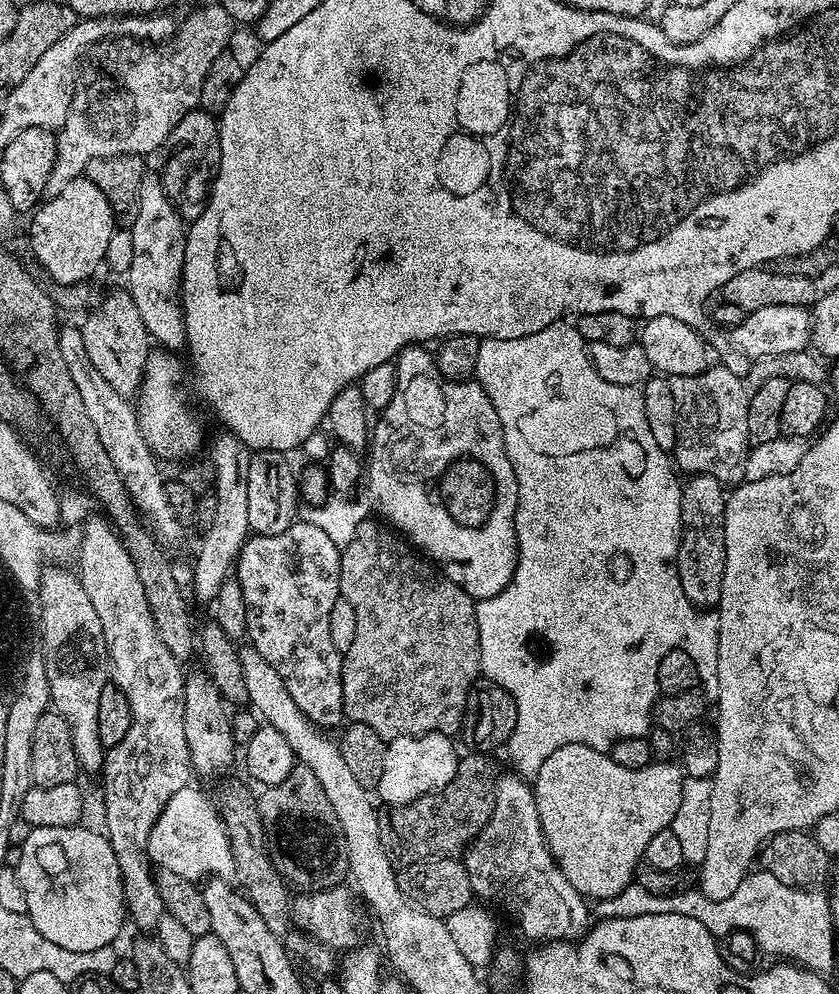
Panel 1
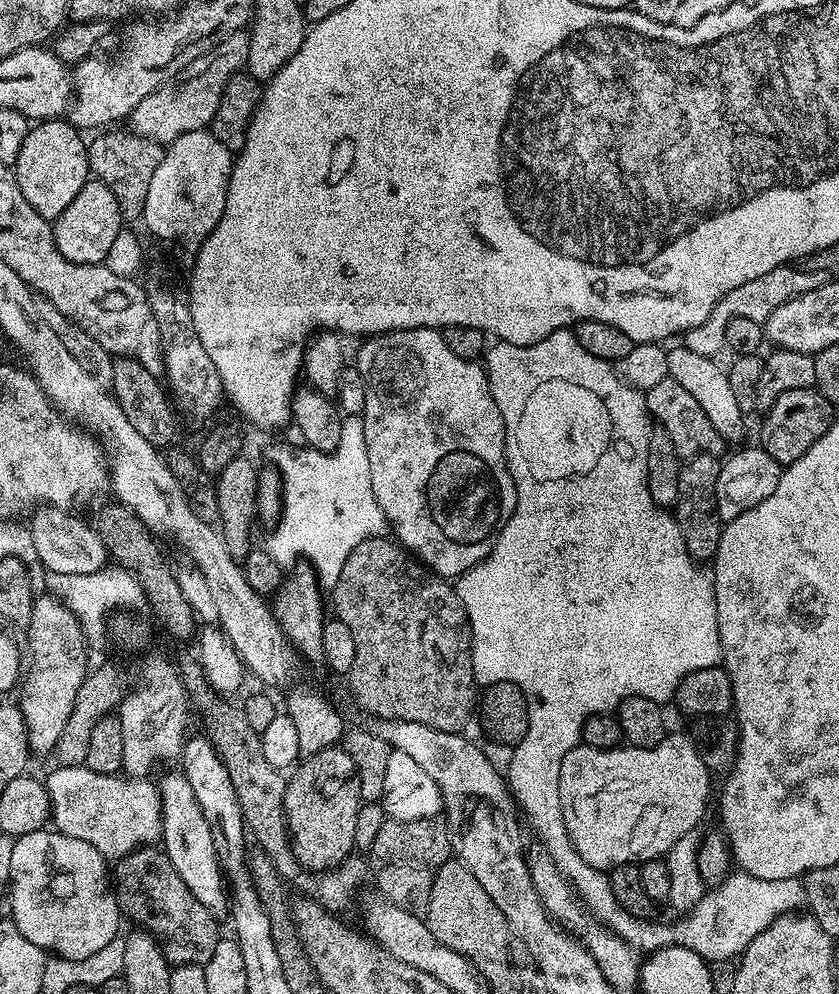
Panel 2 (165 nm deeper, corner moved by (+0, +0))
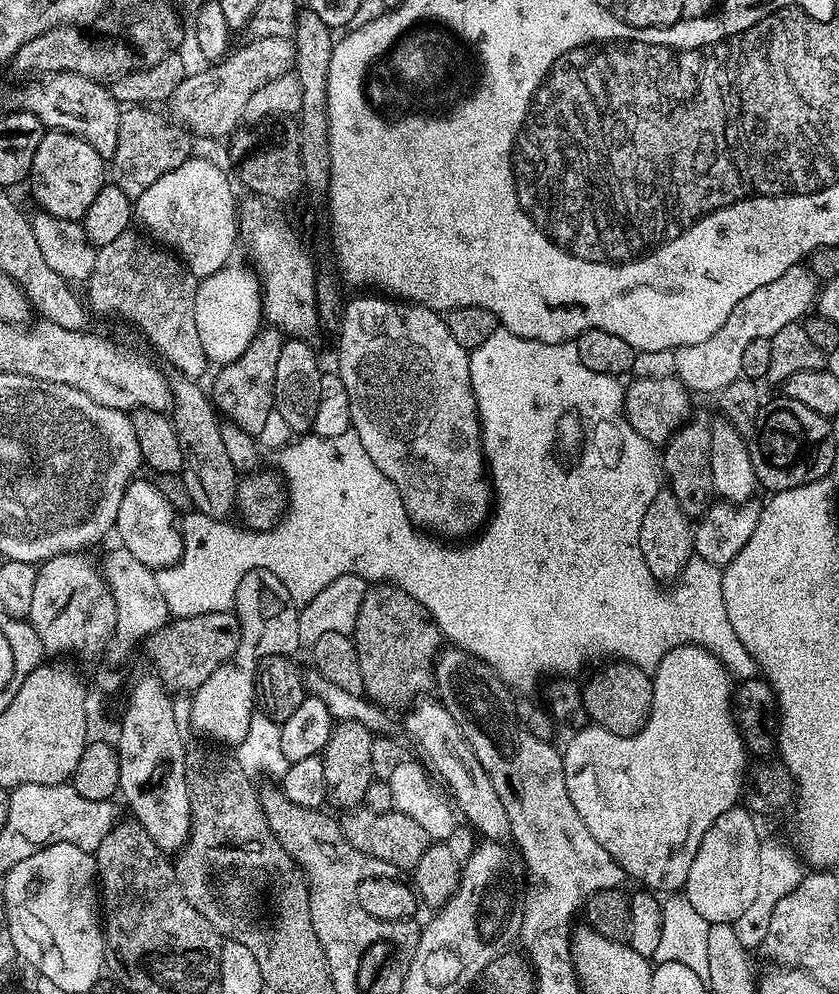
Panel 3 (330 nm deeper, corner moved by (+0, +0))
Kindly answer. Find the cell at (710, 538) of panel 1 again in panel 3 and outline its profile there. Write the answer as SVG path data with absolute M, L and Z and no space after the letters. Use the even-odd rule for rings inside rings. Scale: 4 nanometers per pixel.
M692 414L662 448L662 467L667 487L689 518L703 516L714 503L714 474L710 474L711 437L712 420Z

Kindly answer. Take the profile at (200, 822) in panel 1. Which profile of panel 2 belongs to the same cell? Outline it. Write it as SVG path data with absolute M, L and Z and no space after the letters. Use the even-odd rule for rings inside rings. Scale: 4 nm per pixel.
M56 766L53 769L46 776L46 787L52 803L50 820L55 831L90 842L108 862L120 860L138 847L155 845L161 839L164 819L160 789L153 781L151 784L151 779L125 778L120 774L107 776L83 766Z

